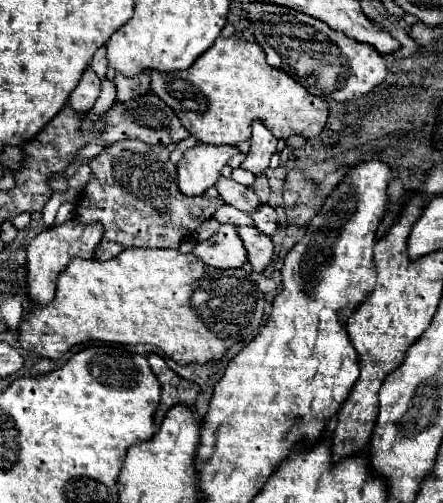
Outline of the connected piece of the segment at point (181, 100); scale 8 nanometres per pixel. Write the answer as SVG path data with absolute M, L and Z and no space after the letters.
M239 34L231 38L219 36L187 70L149 74L151 92L175 110L181 124L199 142L239 144L241 140L249 140L253 120L265 122L277 138L289 138L293 134L315 138L327 122L325 100L309 94L279 68L269 66L261 46L243 40Z

